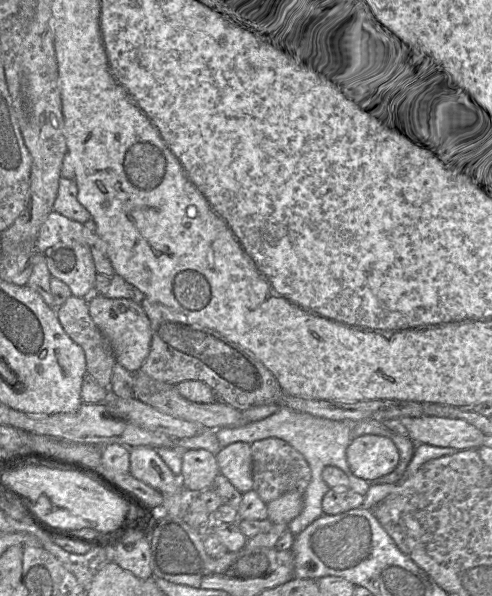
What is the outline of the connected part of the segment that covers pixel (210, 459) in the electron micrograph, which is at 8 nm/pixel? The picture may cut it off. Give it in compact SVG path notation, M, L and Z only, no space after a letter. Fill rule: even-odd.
M205 449L182 450L181 482L190 495L209 489L220 473L216 456Z

